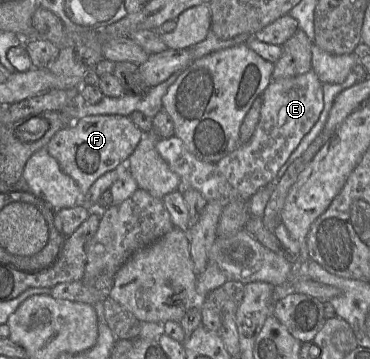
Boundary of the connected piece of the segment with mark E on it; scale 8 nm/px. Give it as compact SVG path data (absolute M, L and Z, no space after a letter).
M310 70L302 75L272 80L260 97L260 118L250 140L218 162L199 160L176 135L157 139L157 151L180 177L183 188L199 191L207 201L247 201L260 189L275 183L280 168L320 117L324 107L323 84Z

